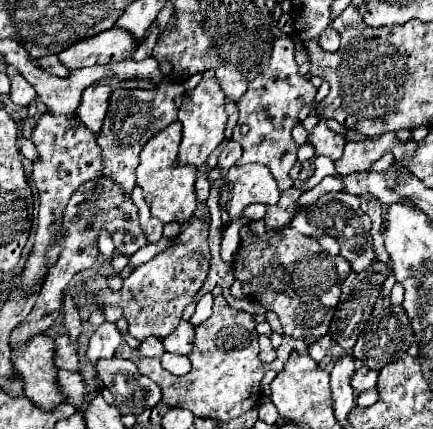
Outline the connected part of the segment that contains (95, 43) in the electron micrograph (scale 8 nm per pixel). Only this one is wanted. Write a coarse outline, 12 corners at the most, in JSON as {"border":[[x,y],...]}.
{"border":[[117,26],[59,54],[67,68],[121,62],[143,38]]}

